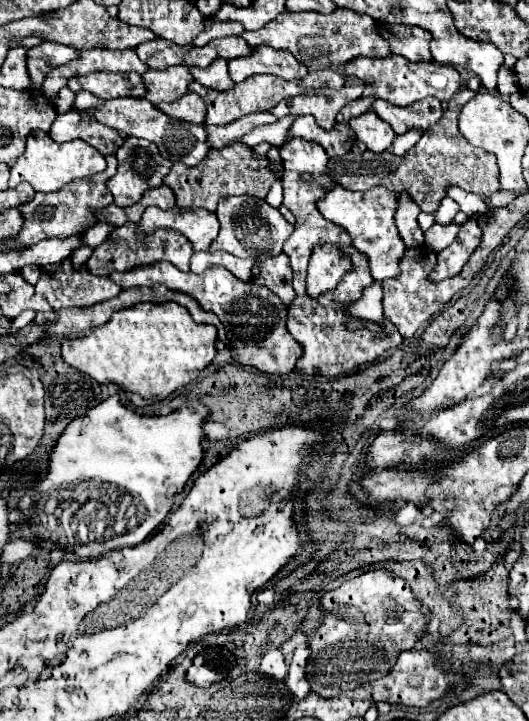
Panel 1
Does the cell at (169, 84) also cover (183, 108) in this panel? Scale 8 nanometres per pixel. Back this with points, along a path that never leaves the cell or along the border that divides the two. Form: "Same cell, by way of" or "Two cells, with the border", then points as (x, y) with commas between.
Two cells, with the border (155, 104), (163, 102), (176, 102), (178, 99), (183, 98), (183, 96), (185, 94), (188, 94), (189, 92)

